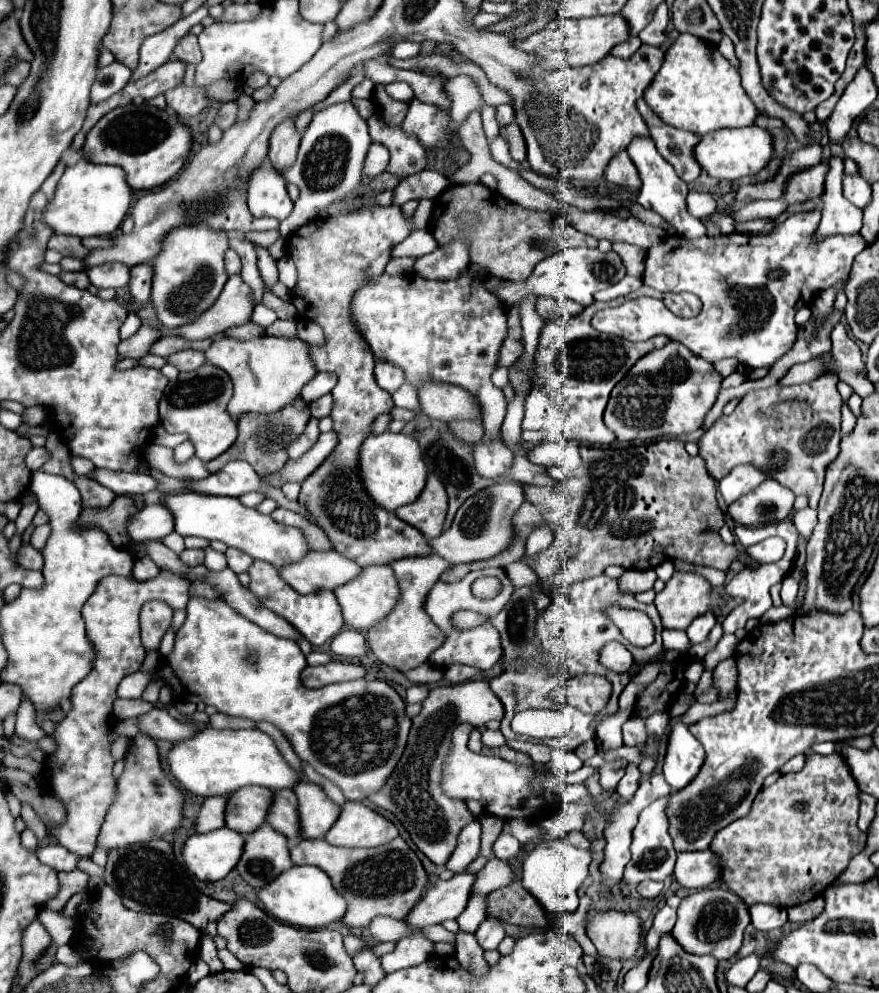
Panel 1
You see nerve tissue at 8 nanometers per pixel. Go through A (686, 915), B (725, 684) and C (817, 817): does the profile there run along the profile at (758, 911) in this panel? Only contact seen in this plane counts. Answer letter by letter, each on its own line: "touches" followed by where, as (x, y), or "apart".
A: touches (749, 914)
B: apart
C: touches (767, 903)

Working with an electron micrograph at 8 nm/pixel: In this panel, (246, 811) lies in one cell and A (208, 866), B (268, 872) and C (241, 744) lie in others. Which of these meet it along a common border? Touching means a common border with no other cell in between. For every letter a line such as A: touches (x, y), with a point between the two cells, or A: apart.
A: touches (234, 830)
B: touches (254, 830)
C: touches (251, 785)

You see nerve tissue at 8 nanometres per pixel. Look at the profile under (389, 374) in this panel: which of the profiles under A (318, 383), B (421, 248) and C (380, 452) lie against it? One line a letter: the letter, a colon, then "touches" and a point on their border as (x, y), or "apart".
A: apart
B: apart
C: apart

